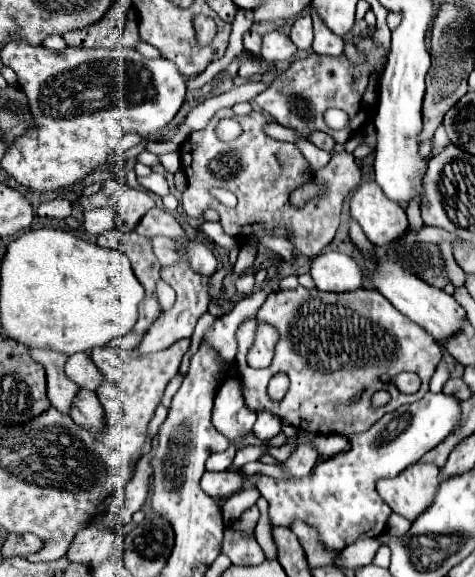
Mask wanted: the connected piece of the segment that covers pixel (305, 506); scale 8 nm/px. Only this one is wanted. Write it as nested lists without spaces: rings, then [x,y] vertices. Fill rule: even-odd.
[[[427,392],[421,400],[387,412],[367,432],[353,434],[347,452],[319,462],[315,470],[303,478],[277,480],[257,472],[257,488],[269,500],[271,526],[291,528],[295,520],[301,520],[317,530],[319,544],[325,550],[335,552],[353,544],[359,536],[379,534],[387,524],[391,508],[377,494],[377,480],[395,478],[405,468],[419,462],[419,458],[445,440],[457,424],[459,400],[443,392]]]

